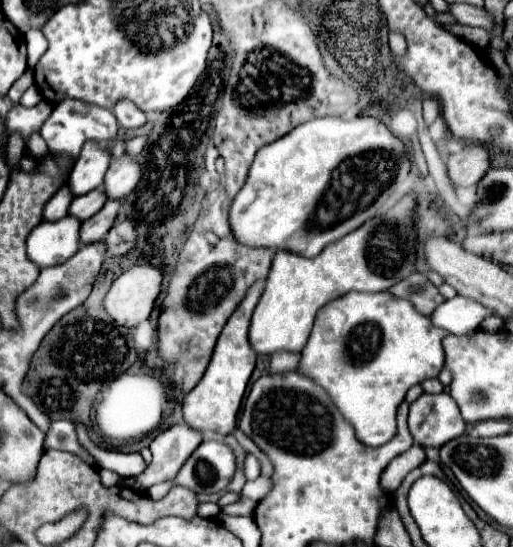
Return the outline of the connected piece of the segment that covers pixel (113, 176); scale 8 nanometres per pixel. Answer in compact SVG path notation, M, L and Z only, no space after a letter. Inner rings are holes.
M123 156L121 160L111 160L101 190L109 200L123 200L137 186L139 178L141 178L141 168L137 160Z

